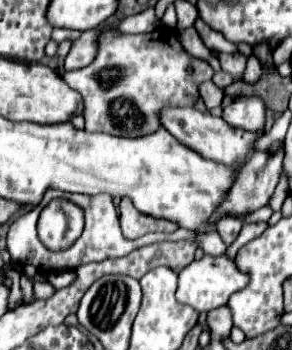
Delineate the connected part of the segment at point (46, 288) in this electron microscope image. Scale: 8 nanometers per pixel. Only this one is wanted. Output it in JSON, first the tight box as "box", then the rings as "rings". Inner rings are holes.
{"box":[30,278,56,300],"rings":[[[30,278],[30,281],[33,284],[35,300],[49,298],[56,292],[56,289],[48,281],[35,281],[34,278]]]}

